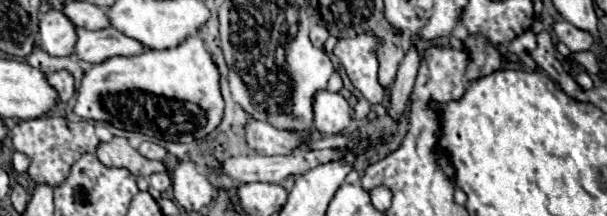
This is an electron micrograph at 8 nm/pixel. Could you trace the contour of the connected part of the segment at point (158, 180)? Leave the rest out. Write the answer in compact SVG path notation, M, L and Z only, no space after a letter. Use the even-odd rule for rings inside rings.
M164 172L164 174L152 174L152 176L148 178L148 182L150 182L152 188L156 188L156 190L162 192L162 194L166 194L166 192L170 190L170 186L172 186L172 180L170 180L168 172Z

